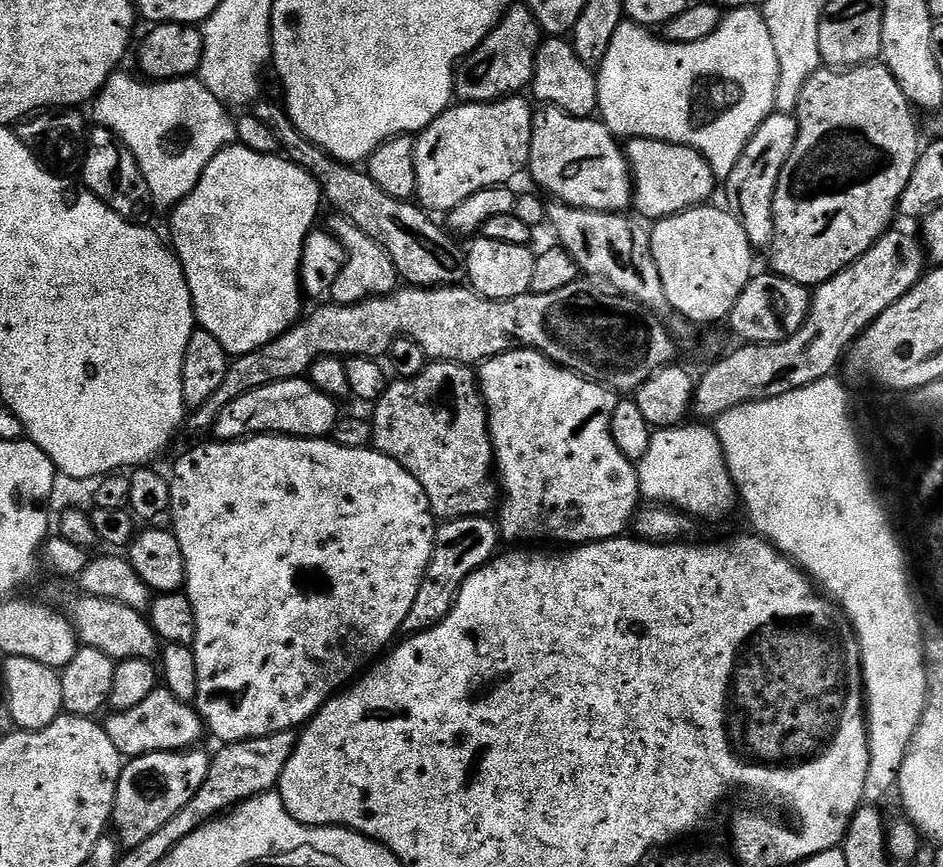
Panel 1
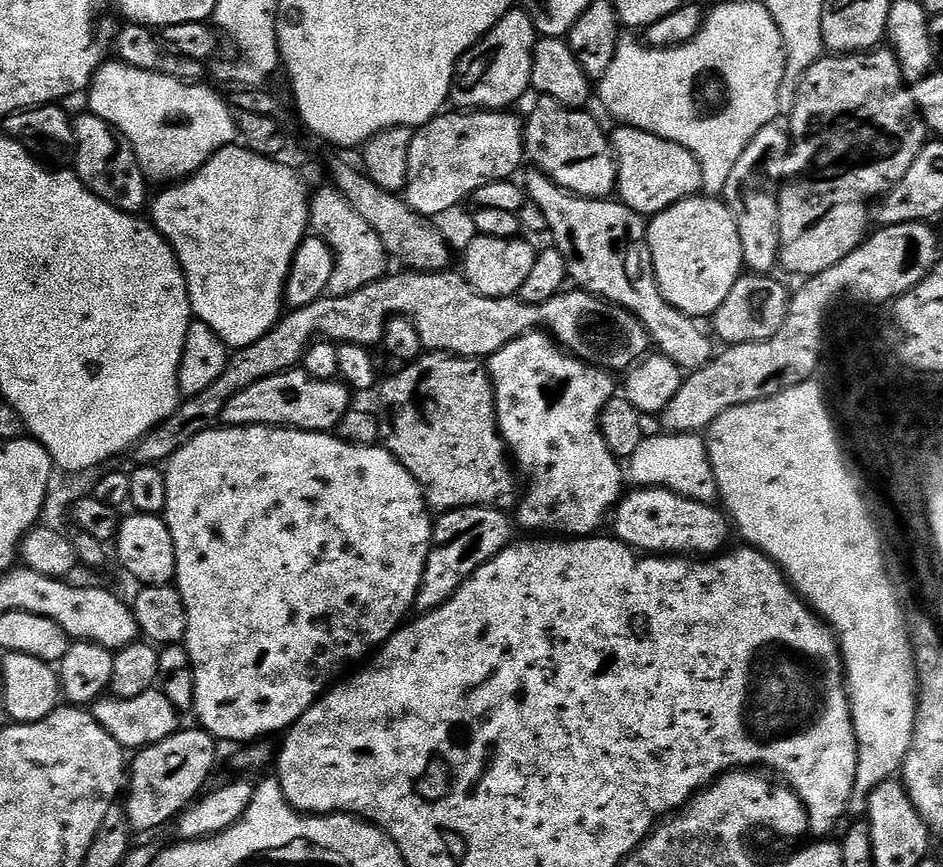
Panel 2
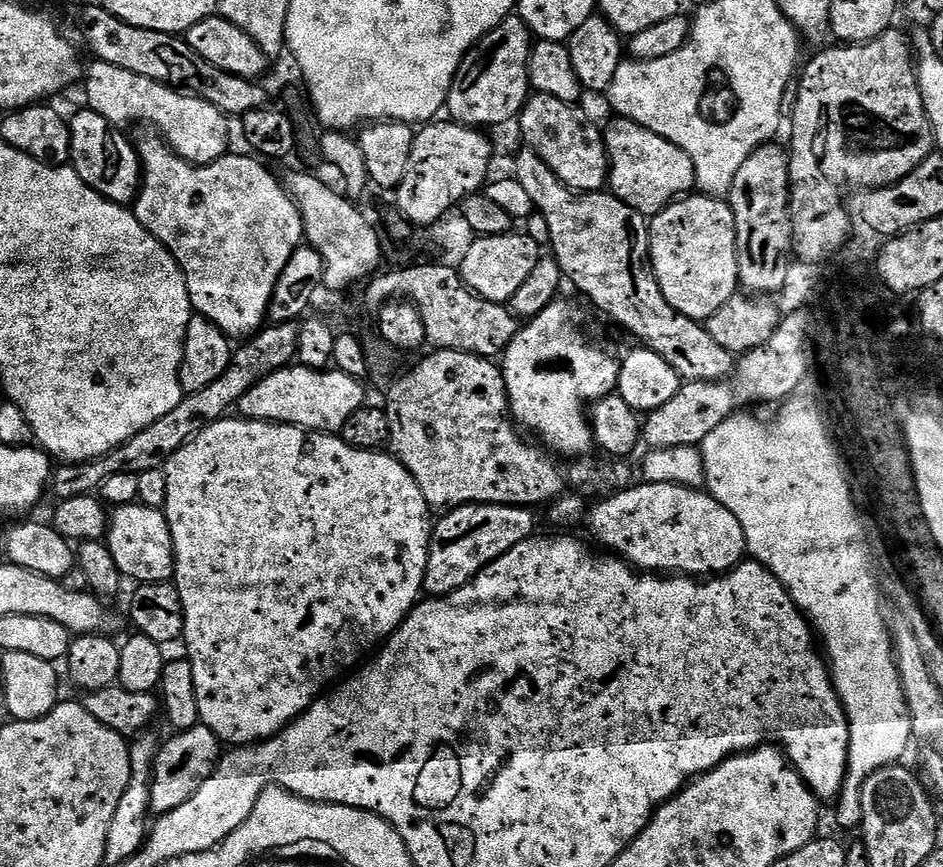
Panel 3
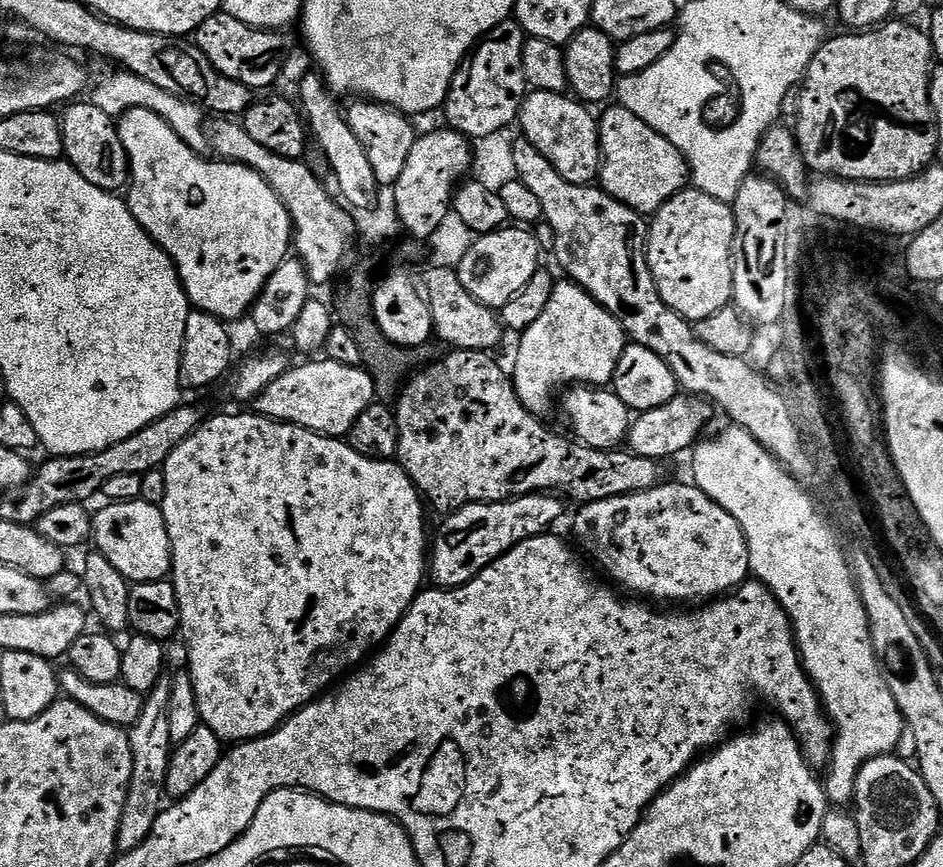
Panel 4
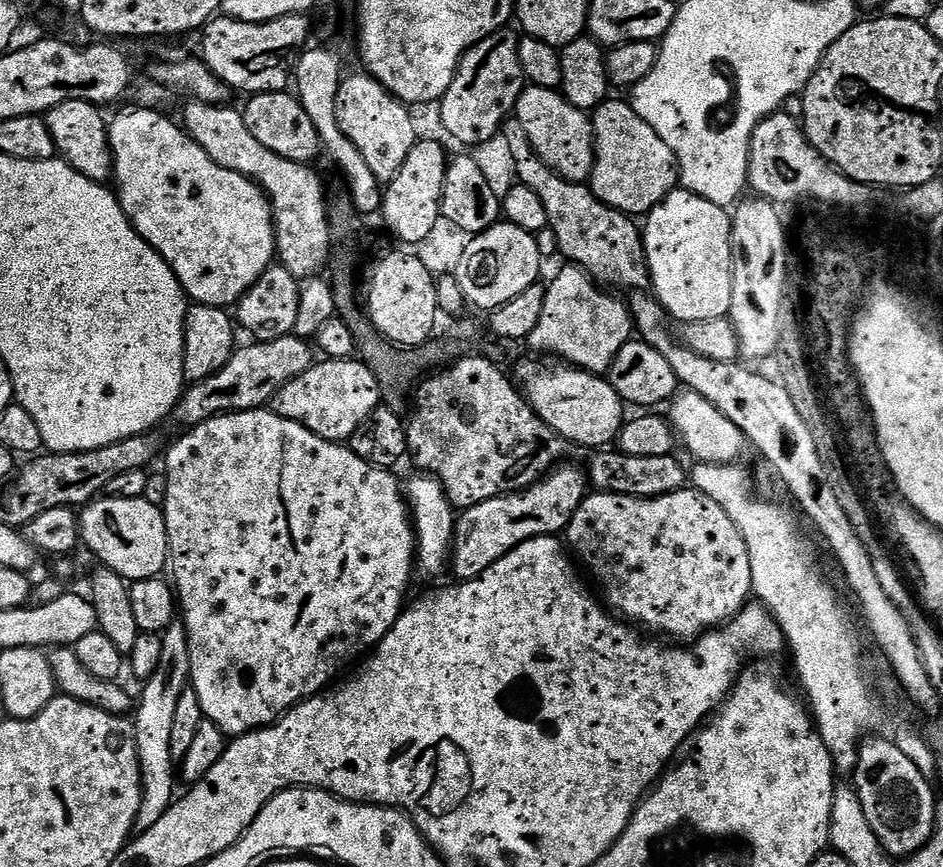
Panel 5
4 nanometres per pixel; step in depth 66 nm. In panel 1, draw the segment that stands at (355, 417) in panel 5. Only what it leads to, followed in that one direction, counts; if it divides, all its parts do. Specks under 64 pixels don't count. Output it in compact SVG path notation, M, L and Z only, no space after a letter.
M311 379L279 380L234 398L234 402L218 414L214 436L217 440L243 440L257 434L324 438L342 415L336 404L333 397L315 388Z

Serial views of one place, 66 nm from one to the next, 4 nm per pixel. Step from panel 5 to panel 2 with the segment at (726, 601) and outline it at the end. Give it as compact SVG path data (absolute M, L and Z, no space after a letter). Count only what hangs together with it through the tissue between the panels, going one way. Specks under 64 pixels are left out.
M664 488L629 491L616 505L615 520L615 539L641 554L663 554L668 558L715 557L725 547L728 528L730 532L729 517L719 507L692 501Z

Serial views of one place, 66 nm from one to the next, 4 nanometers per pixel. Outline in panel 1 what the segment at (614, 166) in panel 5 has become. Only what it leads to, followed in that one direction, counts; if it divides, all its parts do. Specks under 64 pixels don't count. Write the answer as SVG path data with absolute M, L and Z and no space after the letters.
M638 138L628 140L626 144L626 155L628 166L632 169L632 194L634 197L635 211L640 211L639 215L645 221L655 222L664 220L667 216L676 216L688 208L701 207L712 196L712 191L718 188L716 175L712 172L712 167L706 162L706 158L698 150L687 148L685 144L671 144L661 140L651 140L650 138Z

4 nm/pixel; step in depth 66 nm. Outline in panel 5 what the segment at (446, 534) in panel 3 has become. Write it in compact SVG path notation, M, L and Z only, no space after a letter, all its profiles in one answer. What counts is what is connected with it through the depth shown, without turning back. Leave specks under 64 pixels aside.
M557 466L553 468L544 479L520 492L511 492L508 496L490 498L486 502L476 504L473 508L463 509L459 513L454 533L454 543L450 553L450 568L453 573L456 571L455 579L457 581L473 580L474 577L482 575L491 564L498 562L498 558L502 558L522 542L533 540L539 536L556 536L567 529L572 516L585 498L586 489L584 489L584 484L586 488L586 476L585 473L583 476L576 468L564 467Z

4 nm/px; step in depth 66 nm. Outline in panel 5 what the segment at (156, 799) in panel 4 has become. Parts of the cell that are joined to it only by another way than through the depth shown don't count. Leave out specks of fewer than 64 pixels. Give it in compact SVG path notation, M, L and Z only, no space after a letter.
M173 622L161 635L162 655L158 658L158 670L149 680L143 681L144 688L138 692L138 703L134 708L134 746L138 750L138 770L142 786L142 802L138 806L138 818L135 831L137 833L150 830L150 826L158 823L158 818L166 814L172 805L178 784L178 772L170 754L170 737L174 723L175 707L178 698L190 686L192 671L190 670L190 646L183 623Z

